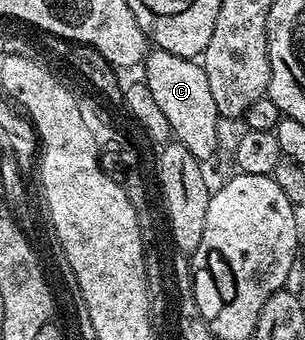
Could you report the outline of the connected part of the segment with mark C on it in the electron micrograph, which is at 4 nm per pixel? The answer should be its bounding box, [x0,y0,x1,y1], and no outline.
[142,48,222,159]

